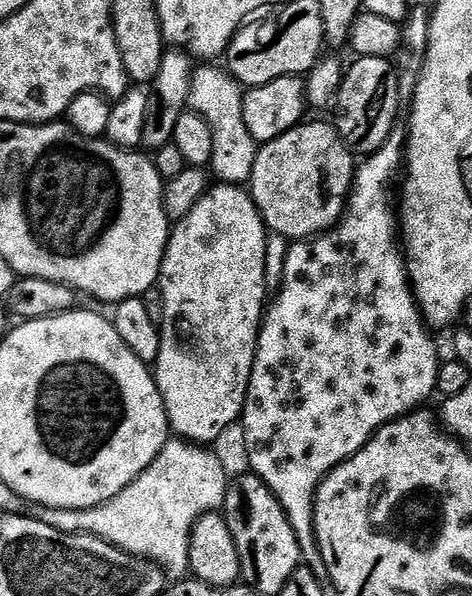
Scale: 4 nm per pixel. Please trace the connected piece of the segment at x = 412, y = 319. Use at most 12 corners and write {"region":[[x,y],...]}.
{"region":[[392,136],[287,247],[242,425],[306,569],[315,493],[436,397]]}

